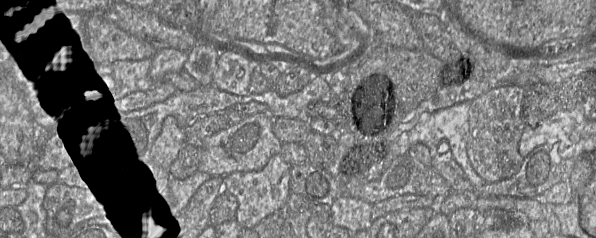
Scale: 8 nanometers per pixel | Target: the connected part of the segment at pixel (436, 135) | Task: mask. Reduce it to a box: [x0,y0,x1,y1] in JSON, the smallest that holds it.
[382,101,487,187]

